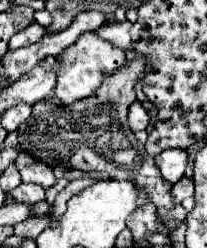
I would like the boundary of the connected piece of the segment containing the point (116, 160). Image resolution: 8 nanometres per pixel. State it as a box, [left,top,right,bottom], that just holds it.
[18,56,186,230]

